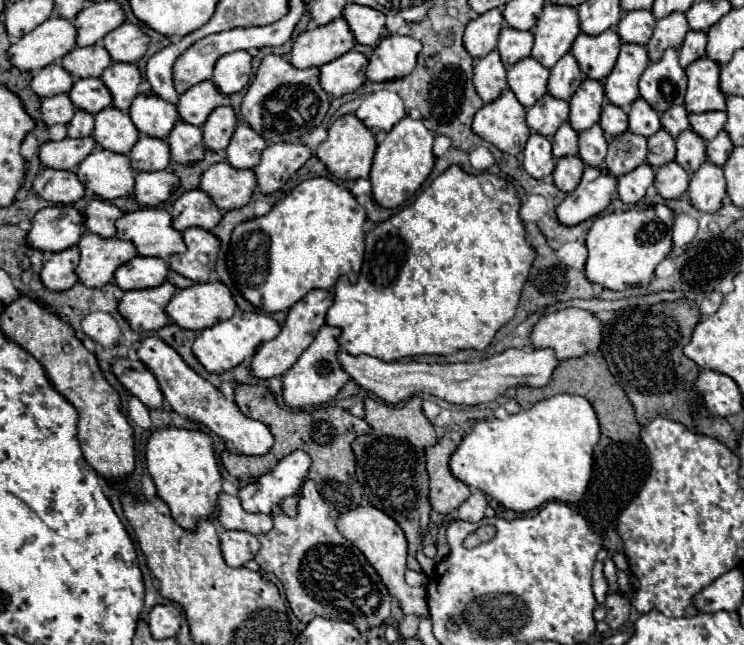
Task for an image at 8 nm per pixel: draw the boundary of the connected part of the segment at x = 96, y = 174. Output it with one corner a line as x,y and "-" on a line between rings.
92,150
76,168
78,180
98,198
114,200
128,196
134,186
134,170
128,166
128,156
108,150

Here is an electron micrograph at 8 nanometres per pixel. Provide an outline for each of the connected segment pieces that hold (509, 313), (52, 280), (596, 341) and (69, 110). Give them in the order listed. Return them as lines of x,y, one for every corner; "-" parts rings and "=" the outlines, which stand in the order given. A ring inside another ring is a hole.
450,166
446,172
442,172
418,198
412,206
400,210
398,214
394,214
392,218
388,218
386,222
374,226
368,234
366,234
366,250
364,250
364,264
362,264
362,272
358,276
356,284
350,284
346,278
338,280
334,286
334,304
328,308
326,314
326,324
328,326
336,326
340,328
340,336
338,336
338,344
342,350
346,350
352,356
360,356
360,354
368,354
374,358
380,358
384,362
394,362
400,358
412,358
412,356
422,356
422,354
438,354
438,356
448,356
454,354
456,350
486,350
488,344
492,342
494,334
514,316
514,310
518,306
520,300
520,292
522,286
528,278
528,270
532,266
532,258
536,258
536,254
532,254
532,246
528,246
526,242
526,234
524,234
524,224
518,216
520,210
520,200
516,196
516,190
510,182
492,176
492,174
478,174
478,176
470,176
466,174
460,166
=
76,246
64,250
64,252
50,254
44,260
44,266
40,272
40,280
42,280
44,288
52,290
52,292
62,292
62,290
72,288
78,282
78,278
74,274
78,260
80,260
80,254
78,254
=
566,308
566,310
554,312
554,314
542,316
538,320
538,324
534,326
530,338
532,338
534,348
552,346
556,350
556,358
560,358
560,360
580,358
580,356
586,356
588,352
594,352
600,348
600,344
602,344
602,322
588,310
=
58,94
52,98
44,98
40,104
40,112
42,112
44,124
54,126
54,124
68,124
72,120
76,108
72,106
72,102
66,94

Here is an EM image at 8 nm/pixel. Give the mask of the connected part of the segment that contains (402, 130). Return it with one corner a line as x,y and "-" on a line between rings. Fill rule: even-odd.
404,116
390,132
384,134
380,140
372,170
370,170
370,184
372,184
372,198
382,208
398,208
408,198
414,196
414,192
422,186
422,182
428,178
432,166
434,166
434,154
432,154
432,142
434,134
424,126
422,120
412,120
410,116

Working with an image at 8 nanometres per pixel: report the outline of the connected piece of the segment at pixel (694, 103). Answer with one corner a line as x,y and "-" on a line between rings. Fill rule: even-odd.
700,58
686,68
688,92
684,98
684,108
688,112
712,112
726,110
726,96
720,90
718,76
720,66
710,58

